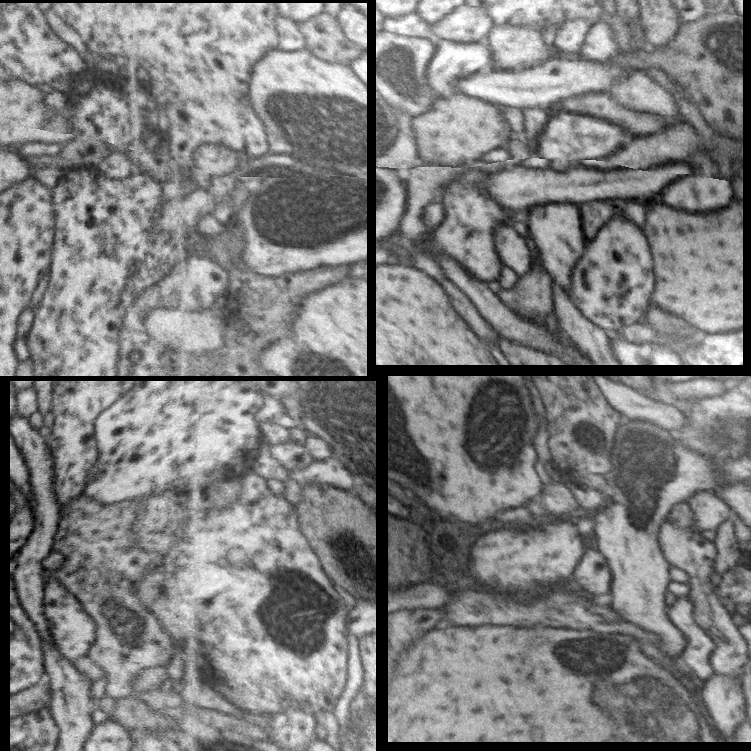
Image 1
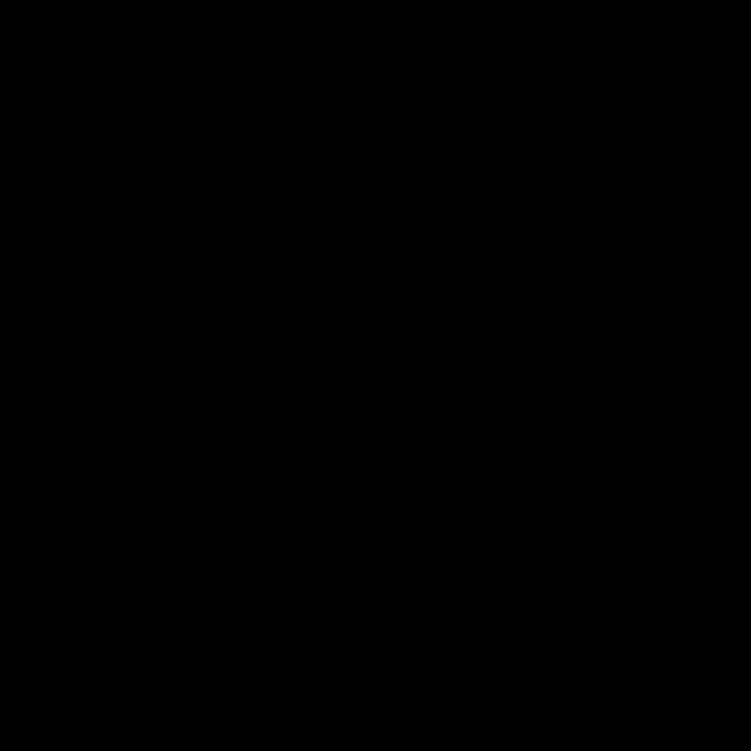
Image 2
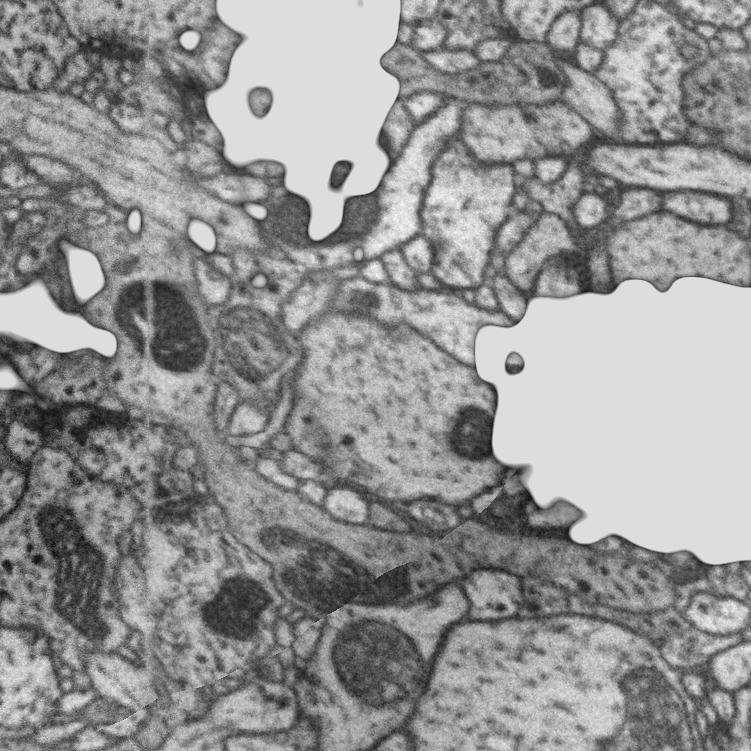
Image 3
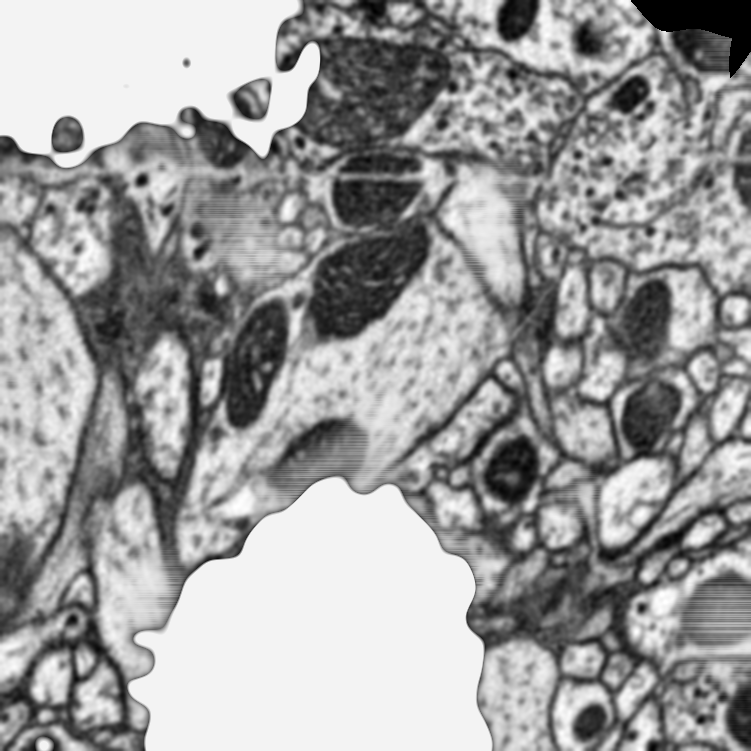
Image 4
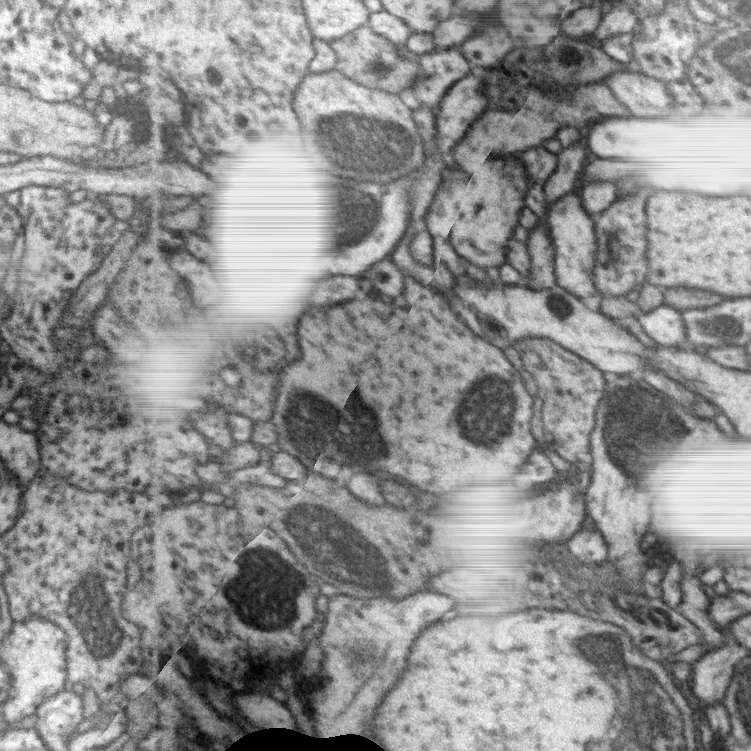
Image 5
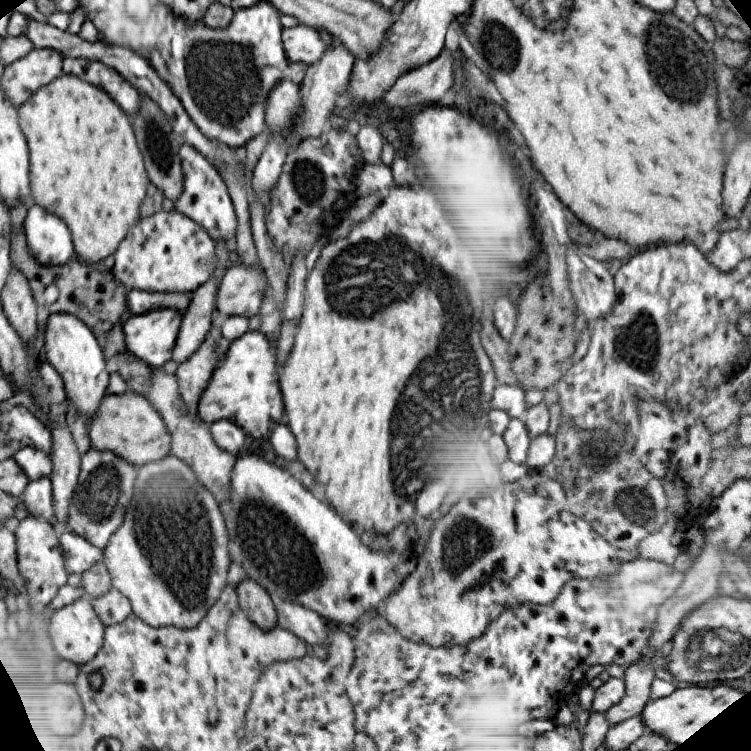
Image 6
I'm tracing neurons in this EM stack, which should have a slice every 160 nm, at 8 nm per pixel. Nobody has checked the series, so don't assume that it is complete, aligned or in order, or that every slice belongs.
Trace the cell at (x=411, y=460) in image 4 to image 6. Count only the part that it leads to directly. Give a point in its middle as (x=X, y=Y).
(x=242, y=385)

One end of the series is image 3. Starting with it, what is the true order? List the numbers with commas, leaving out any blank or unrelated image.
3, 5, 1, 6, 4

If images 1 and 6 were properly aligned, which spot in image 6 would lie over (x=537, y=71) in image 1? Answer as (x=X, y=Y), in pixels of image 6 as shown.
(x=23, y=399)

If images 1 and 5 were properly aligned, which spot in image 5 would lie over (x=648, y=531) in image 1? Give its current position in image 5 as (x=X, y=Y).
(x=639, y=513)

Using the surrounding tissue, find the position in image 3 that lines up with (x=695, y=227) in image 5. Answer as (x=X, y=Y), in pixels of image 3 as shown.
(x=672, y=250)

